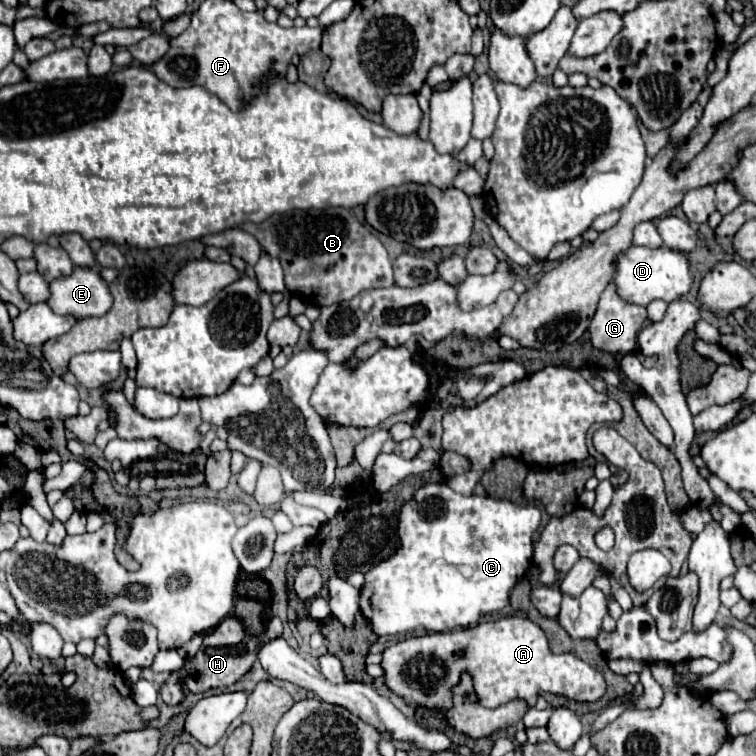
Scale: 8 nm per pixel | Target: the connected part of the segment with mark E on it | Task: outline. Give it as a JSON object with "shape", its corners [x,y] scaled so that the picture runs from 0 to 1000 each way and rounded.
{"shape":[[[101,352],[90,368],[74,368],[66,373],[63,405],[74,415],[93,415],[108,423],[138,418],[148,405],[148,392],[130,354]]]}

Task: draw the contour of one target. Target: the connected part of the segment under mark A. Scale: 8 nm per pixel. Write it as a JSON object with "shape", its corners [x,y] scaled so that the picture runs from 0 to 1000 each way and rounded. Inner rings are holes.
{"shape":[[[685,815],[601,836],[537,844],[505,862],[503,881],[508,884],[511,910],[548,937],[593,939],[598,931],[598,910],[614,886],[627,894],[635,931],[646,937],[685,923],[706,934],[717,915],[741,918],[762,929],[788,929],[802,915],[802,902],[791,886],[759,865],[730,865],[720,833],[704,820]]]}

